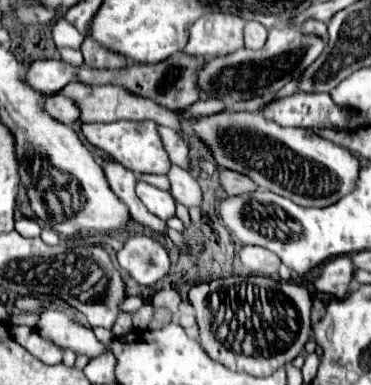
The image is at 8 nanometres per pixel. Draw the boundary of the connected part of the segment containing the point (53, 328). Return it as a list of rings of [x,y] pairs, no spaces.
[[[44,309],[40,313],[36,331],[40,337],[52,341],[60,349],[72,349],[76,355],[86,355],[88,359],[100,355],[100,341],[94,337],[92,329],[72,321],[62,311]]]

